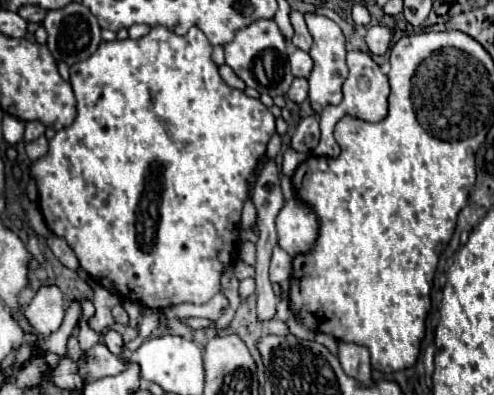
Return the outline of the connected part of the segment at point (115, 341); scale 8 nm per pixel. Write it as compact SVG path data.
M115 330L105 332L103 344L111 350L111 354L115 354L115 356L121 356L123 354L123 340L121 340L121 334L119 332L115 332Z

